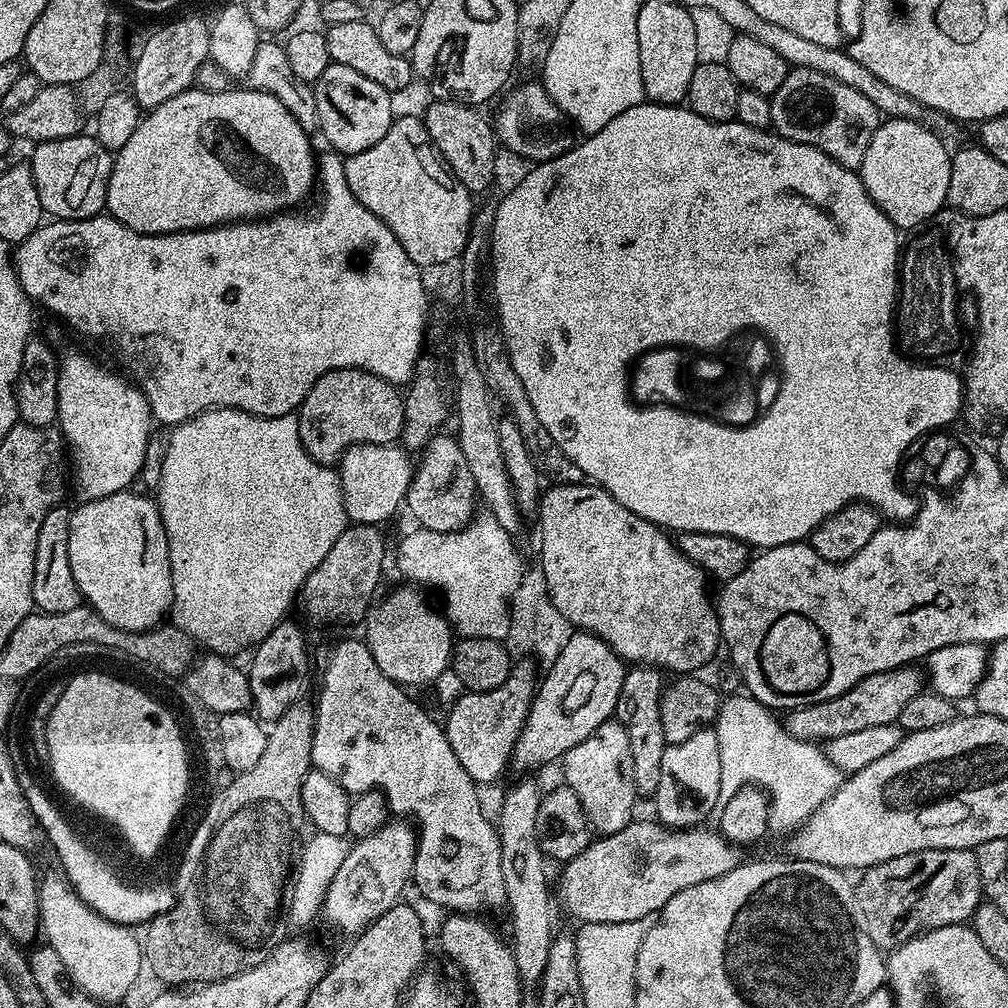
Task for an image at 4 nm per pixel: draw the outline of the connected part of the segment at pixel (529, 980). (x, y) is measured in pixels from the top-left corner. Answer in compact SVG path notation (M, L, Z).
M520 780L508 793L504 796L504 801L500 804L500 817L495 817L494 823L496 825L496 833L500 835L500 869L502 870L502 878L504 879L504 885L506 886L506 894L508 895L506 901L506 912L512 915L512 936L510 935L510 947L512 950L512 957L514 962L518 966L518 974L520 975L520 983L525 989L535 989L539 985L542 974L546 970L546 958L550 954L550 946L552 945L552 937L554 935L554 929L552 929L552 900L554 904L554 896L548 893L548 868L546 863L546 857L542 849L540 849L540 843L538 842L538 806L540 805L540 798L542 795L542 788L539 788L532 780Z

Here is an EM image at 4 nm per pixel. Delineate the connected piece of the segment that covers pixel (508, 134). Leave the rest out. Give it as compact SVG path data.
M543 83L524 84L510 92L499 101L500 109L494 115L494 131L499 143L503 147L505 144L514 155L532 160L528 162L543 162L561 156L569 143L568 136L564 133L566 120L560 107L548 97Z

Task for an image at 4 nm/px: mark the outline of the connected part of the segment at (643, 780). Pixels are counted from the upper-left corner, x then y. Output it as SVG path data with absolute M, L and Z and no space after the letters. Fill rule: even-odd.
M632 666L625 671L622 690L618 694L615 719L630 738L630 754L634 757L634 786L641 797L655 797L658 778L662 778L662 754L666 747L662 734L660 695L666 687L661 673L651 666Z

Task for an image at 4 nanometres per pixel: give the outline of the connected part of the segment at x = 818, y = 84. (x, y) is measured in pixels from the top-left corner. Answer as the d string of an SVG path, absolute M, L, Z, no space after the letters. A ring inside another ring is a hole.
M792 68L788 77L778 86L778 90L771 93L772 101L772 128L775 135L785 136L787 140L793 140L796 144L814 146L822 150L834 162L842 166L856 170L859 169L862 158L866 158L866 146L870 146L870 138L874 138L874 130L882 123L882 114L866 98L866 94L858 94L851 86L838 82L833 76L818 74L818 70L806 70L805 68Z

